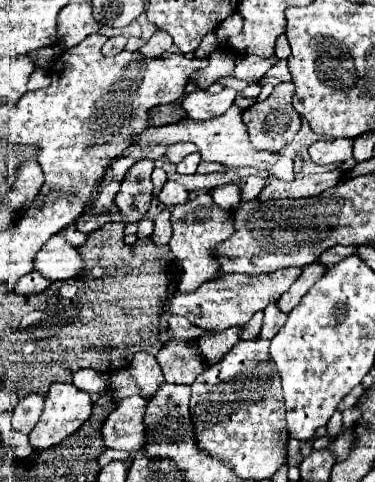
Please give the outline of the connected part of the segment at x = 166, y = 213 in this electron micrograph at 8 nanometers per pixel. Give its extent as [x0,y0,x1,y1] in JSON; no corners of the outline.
[152,209,172,247]

